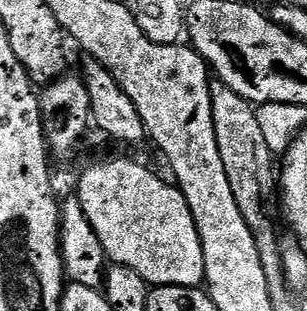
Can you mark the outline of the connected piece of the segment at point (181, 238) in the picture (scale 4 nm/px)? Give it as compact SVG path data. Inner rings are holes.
M117 157L114 161L101 161L91 166L82 175L75 195L105 249L106 258L113 265L122 265L135 271L153 287L178 285L192 289L205 280L203 247L199 243L199 231L195 227L195 219L191 219L191 207L187 207L187 199L183 199L176 184L166 181L137 161Z

